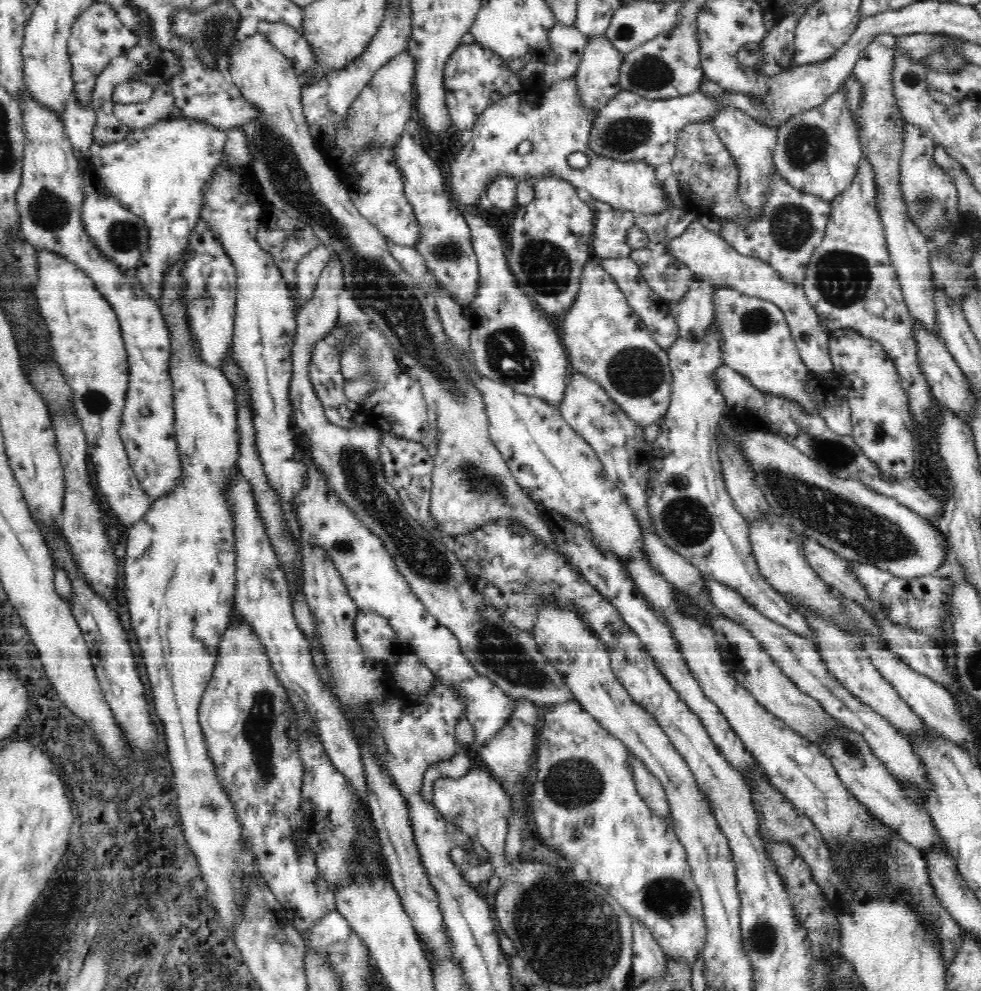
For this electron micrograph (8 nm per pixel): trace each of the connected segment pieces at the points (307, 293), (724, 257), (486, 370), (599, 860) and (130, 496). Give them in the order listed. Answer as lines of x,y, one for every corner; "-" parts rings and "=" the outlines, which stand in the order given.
319,244
310,253
306,253
296,266
294,281
297,287
297,294
306,301
312,298
316,281
330,262
331,254
323,250
322,247
=
698,219
690,222
690,226
680,236
672,238
670,244
666,244
666,253
674,255
679,263
688,266
702,283
714,287
726,284
749,297
758,297
779,306
791,330
796,348
809,372
830,381
831,374
835,372
835,366
832,364
831,350
828,349
828,331
819,323
818,315
809,304
803,285
790,285
781,281
772,266
754,257
740,254
720,235
706,229
=
462,211
462,214
471,232
471,241
479,265
477,294
467,308
473,324
469,340
477,371
486,378
511,386
517,393
524,394
526,397
540,398
558,410
566,397
567,386
564,380
571,371
564,347
558,341
558,334
543,311
536,310
536,307
532,306
531,301
525,296
524,291
516,286
516,279
509,270
509,263
504,257
504,246
500,241
500,236
496,229
487,223
488,218
478,216
478,213
468,214
468,211
=
569,700
556,703
544,714
537,755
532,807
540,838
566,859
584,864
594,882
604,887
631,917
649,930
667,958
690,963
693,967
703,953
708,930
700,891
692,878
684,845
670,822
657,815
638,794
629,749
578,701
=
44,250
39,252
39,284
36,285
36,298
40,305
40,314
48,325
52,335
52,348
55,350
55,359
59,364
67,384
72,387
76,395
75,405
79,411
79,418
86,442
89,444
87,455
92,460
96,470
96,480
100,493
106,497
110,508
120,519
122,525
134,526
152,506
152,499
144,493
140,483
133,474
125,446
119,435
120,422
126,404
128,382
131,376
131,367
128,366
128,355
122,338
122,330
118,317
104,295
95,286
87,274
78,269
77,265
58,257
57,254

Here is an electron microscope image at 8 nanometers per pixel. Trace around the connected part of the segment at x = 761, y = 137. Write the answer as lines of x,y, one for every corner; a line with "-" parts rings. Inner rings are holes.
706,79
702,81
699,90
706,97
713,100
720,100
721,106
710,119
719,137
723,139
724,145
731,151
732,157
735,158
736,165
739,166
739,198
744,201
744,205
750,207
750,214
755,217
755,221
761,214
761,207
765,205
766,187
769,186
770,175
773,174
773,148
777,143
777,127
769,127
758,123
752,115
740,110
737,107
722,106
722,99
726,96
726,90
712,81

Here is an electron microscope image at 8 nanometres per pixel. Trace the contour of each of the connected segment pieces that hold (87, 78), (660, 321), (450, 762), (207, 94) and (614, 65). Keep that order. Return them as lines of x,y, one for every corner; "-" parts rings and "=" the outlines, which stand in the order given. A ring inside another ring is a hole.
93,2
72,25
71,37
68,38
68,53
72,66
71,76
74,81
76,101
90,105
96,79
112,58
120,57
140,40
140,35
124,25
114,8
108,3
-
94,76
94,78
92,78
=
628,255
622,258
605,258
602,260
602,266
615,279
616,284
626,295
628,304
636,311
636,314
639,314
649,332
652,333
652,338
663,349
670,349
679,337
679,330
675,315
668,310
669,302
656,294
654,288
644,278
642,271
=
458,745
457,748
459,749
454,757
438,762
436,766
432,766
432,771
428,770
428,774
424,774
424,798
428,798
428,802
432,802
433,782
438,776
456,779
464,776
470,769
468,751
=
189,56
182,60
183,72
176,74
170,82
171,93
174,97
177,113
173,118
189,118
190,120
202,120
206,125
216,127
224,132
238,128
241,124
248,123
257,118
257,111
245,100
236,88
226,83
224,74
228,59
220,57
214,68
206,68
205,62
198,61
195,56
=
605,34
596,38
588,38
584,55
575,74
575,79
577,82
578,101
589,112
601,109
621,91
619,76
623,56
614,49
614,45
608,41
608,37

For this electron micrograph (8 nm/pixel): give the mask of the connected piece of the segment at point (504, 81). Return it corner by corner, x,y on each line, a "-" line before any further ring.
475,43
461,44
448,59
444,68
444,88
447,90
448,114
452,118
453,127
460,131
470,131
486,108
495,105
509,94
524,90
524,83
498,54

